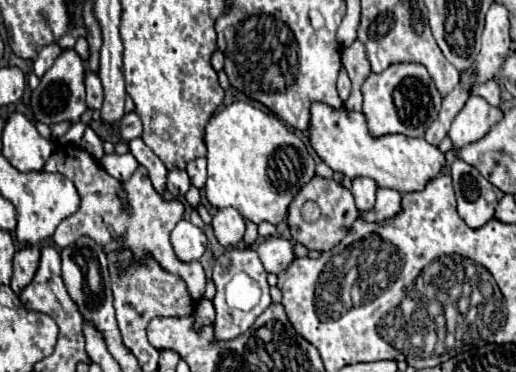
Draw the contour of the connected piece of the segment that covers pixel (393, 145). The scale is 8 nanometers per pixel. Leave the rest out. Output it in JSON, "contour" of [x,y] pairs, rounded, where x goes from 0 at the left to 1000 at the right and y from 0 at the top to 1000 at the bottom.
{"contour":[[[628,277],[605,282],[601,384],[643,460],[659,460],[678,481],[705,470],[725,481],[733,503],[756,503],[771,519],[822,508],[829,487],[849,476],[864,444],[864,417],[826,374],[802,374],[787,363],[744,363],[725,374],[709,347],[702,304],[678,304],[667,288],[643,293]]]}

